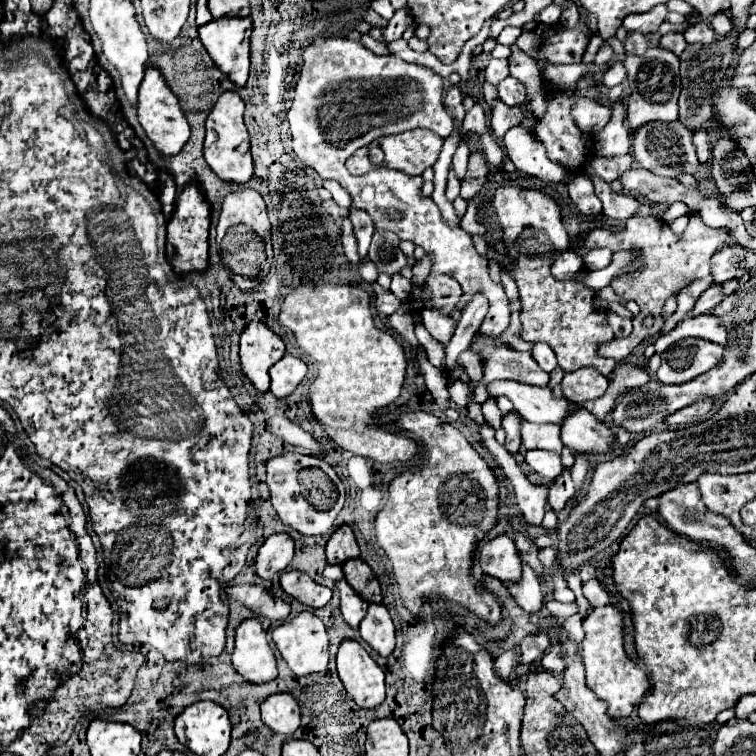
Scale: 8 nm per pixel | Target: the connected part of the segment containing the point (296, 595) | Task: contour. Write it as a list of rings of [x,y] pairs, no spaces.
[[[284,572],[280,576],[280,586],[288,596],[308,608],[324,608],[324,604],[332,598],[330,588],[316,584],[308,574],[302,572]]]

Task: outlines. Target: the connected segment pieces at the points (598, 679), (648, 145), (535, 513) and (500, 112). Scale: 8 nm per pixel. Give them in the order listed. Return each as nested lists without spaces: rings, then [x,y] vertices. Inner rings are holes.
[[[606,604],[600,608],[594,608],[582,622],[582,628],[586,632],[586,640],[582,642],[580,656],[586,668],[586,686],[608,704],[608,714],[612,718],[626,718],[632,714],[634,706],[642,700],[646,690],[650,688],[650,682],[646,674],[628,660],[624,646],[622,646],[622,612],[616,610],[616,606]]]
[[[674,120],[670,124],[666,122],[644,124],[644,128],[632,132],[632,158],[636,160],[636,164],[648,166],[654,174],[668,176],[668,178],[678,178],[680,174],[694,174],[700,166],[696,146],[692,142],[692,132],[680,120]]]
[[[488,422],[478,426],[478,434],[480,434],[484,446],[490,450],[490,454],[500,464],[500,468],[506,474],[508,482],[512,484],[516,500],[518,500],[518,508],[522,510],[526,522],[528,524],[542,524],[542,518],[544,518],[544,512],[546,512],[544,506],[546,506],[546,500],[548,500],[548,486],[532,484],[526,478],[524,470],[514,460],[514,456],[502,444],[496,442],[494,428]]]
[[[494,100],[492,104],[492,118],[490,118],[490,126],[492,126],[492,132],[498,140],[502,140],[504,132],[510,128],[510,126],[516,126],[520,124],[522,120],[522,112],[514,112],[510,106],[502,104],[500,100]]]

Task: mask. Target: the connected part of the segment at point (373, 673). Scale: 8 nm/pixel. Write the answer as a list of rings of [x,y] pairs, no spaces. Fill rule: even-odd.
[[[344,640],[338,656],[338,676],[360,708],[376,708],[384,702],[384,672],[354,640]]]

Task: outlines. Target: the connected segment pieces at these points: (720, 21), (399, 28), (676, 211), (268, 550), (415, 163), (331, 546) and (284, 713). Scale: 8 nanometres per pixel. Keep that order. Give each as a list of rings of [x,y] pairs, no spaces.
[[[718,14],[710,20],[710,26],[716,28],[716,34],[718,36],[724,36],[724,34],[730,34],[732,32],[732,18],[728,14]]]
[[[406,8],[396,10],[394,16],[388,20],[388,26],[382,30],[382,38],[384,38],[384,42],[390,44],[392,40],[402,38],[402,34],[404,34],[404,30],[410,26],[410,22],[412,22],[412,16],[410,16],[410,12],[408,12]]]
[[[682,202],[673,203],[664,213],[662,219],[670,224],[676,218],[686,215],[689,212],[688,207]]]
[[[272,534],[260,546],[256,556],[256,574],[262,580],[270,580],[274,574],[286,570],[294,556],[294,542],[288,534]]]
[[[410,130],[410,132],[402,132],[396,136],[384,136],[380,148],[384,150],[386,158],[384,158],[384,166],[388,168],[396,168],[402,170],[406,174],[422,174],[428,166],[434,166],[434,162],[438,160],[438,154],[442,150],[442,138],[430,130]]]
[[[340,526],[328,540],[326,544],[326,556],[328,556],[328,564],[344,564],[346,560],[358,558],[360,550],[356,544],[356,538],[350,530],[350,526]]]
[[[272,694],[262,702],[262,722],[276,734],[292,736],[300,726],[300,708],[290,694]]]

